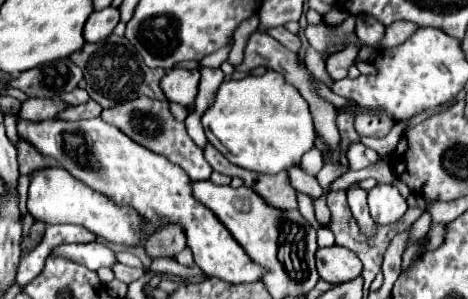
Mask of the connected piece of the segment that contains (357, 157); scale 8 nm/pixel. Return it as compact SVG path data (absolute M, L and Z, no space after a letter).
M354 143L354 145L350 145L350 149L348 149L346 155L348 155L348 167L354 169L354 171L364 169L364 167L374 165L374 163L380 161L380 155L378 155L374 149L366 147L364 143Z

